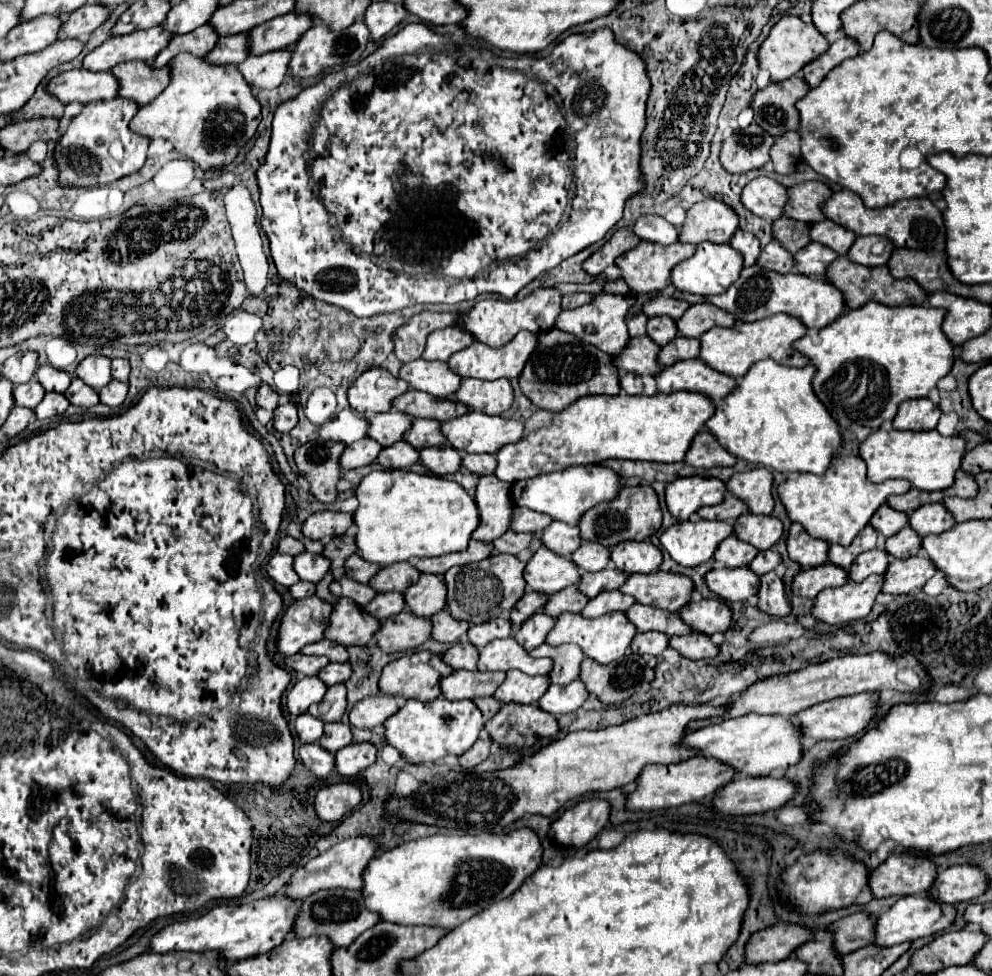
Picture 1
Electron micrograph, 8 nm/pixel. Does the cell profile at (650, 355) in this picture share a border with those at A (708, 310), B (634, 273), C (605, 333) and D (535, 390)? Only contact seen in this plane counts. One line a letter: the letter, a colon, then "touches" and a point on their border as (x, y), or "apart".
A: apart
B: apart
C: touches (622, 349)
D: touches (614, 364)

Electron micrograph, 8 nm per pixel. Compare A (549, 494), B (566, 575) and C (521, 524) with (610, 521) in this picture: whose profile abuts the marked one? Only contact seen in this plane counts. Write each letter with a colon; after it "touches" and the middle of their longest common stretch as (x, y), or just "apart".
A: touches (599, 503)
B: apart
C: apart

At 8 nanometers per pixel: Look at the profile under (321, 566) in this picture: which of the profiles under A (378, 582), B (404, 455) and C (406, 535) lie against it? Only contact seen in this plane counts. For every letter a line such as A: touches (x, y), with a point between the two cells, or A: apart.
A: apart
B: apart
C: apart

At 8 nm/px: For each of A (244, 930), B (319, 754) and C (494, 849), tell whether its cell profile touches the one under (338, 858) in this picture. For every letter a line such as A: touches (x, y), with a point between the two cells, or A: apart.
A: touches (291, 897)
B: apart
C: touches (365, 868)

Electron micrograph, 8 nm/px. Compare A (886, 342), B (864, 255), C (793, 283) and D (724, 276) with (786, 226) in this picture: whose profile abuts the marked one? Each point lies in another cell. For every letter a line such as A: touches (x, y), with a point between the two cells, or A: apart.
A: apart
B: apart
C: apart
D: apart

